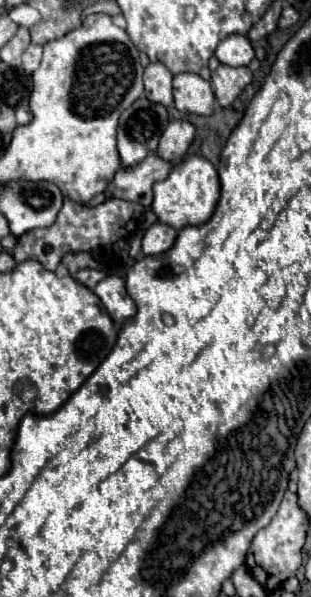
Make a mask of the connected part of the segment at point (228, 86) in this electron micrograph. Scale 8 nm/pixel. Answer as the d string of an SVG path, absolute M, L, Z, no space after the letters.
M219 64L219 68L211 74L211 84L215 90L215 98L219 106L229 106L241 92L243 88L251 82L253 74L247 66L241 68L231 68L225 64Z

